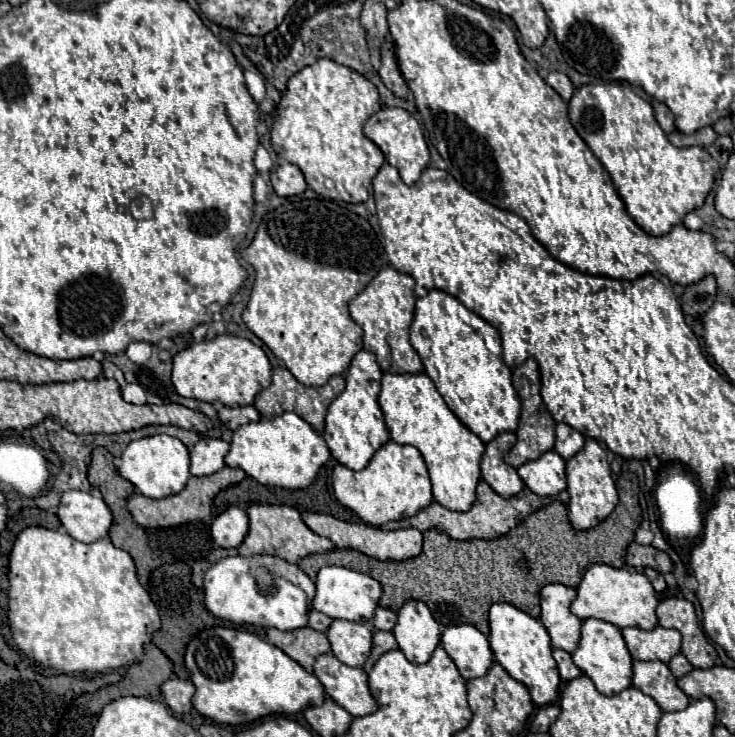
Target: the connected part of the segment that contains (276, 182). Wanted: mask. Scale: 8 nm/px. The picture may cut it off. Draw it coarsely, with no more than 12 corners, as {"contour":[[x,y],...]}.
{"contour":[[280,164],[270,182],[278,196],[302,194],[308,184],[294,164]]}

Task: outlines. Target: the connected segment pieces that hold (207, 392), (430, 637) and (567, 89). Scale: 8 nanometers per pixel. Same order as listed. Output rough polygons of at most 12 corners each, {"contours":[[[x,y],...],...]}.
{"contours":[[[222,334],[174,356],[180,396],[248,406],[268,388],[266,352]],[[426,604],[398,610],[394,636],[410,662],[426,664],[440,626]],[[550,72],[546,82],[566,100],[574,86],[564,72]]]}

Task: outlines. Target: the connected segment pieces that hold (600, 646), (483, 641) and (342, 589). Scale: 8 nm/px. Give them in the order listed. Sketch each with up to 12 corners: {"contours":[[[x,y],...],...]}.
{"contours":[[[588,618],[574,664],[604,696],[632,686],[618,626]],[[472,624],[450,626],[442,646],[464,680],[494,662],[488,638]],[[324,566],[312,606],[370,622],[382,596],[372,576]]]}

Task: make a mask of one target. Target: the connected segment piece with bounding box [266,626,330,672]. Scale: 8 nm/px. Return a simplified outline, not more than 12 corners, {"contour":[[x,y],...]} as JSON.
{"contour":[[298,628],[266,630],[268,642],[312,672],[330,652],[324,632]]}

